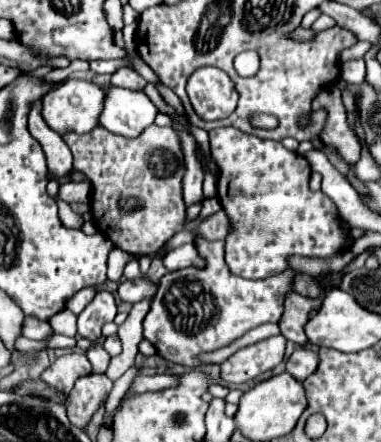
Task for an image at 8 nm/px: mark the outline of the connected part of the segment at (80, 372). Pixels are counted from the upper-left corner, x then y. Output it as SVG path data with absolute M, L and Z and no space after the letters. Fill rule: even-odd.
M67 353L61 355L49 369L45 369L41 379L53 389L59 387L59 391L69 393L75 381L87 373L91 373L91 363L85 353Z

